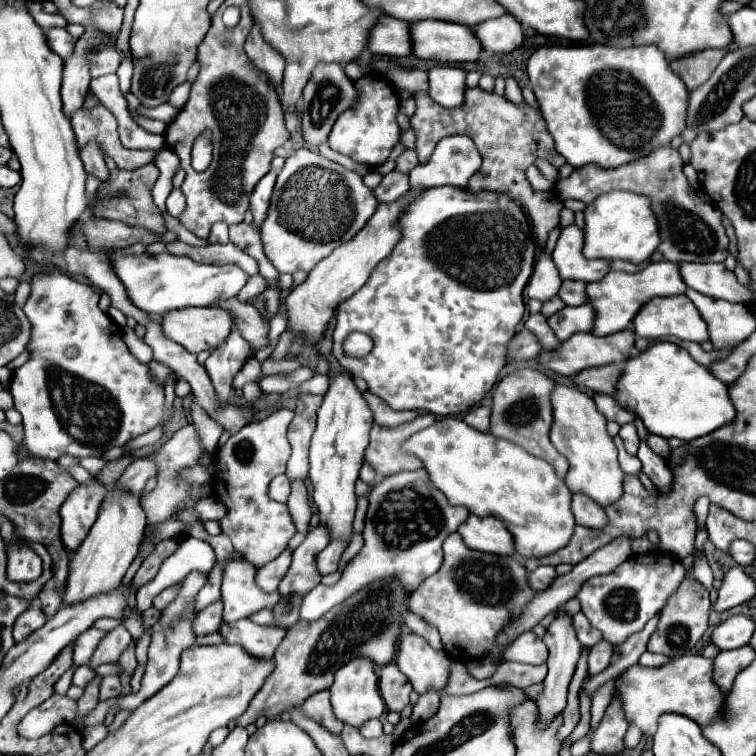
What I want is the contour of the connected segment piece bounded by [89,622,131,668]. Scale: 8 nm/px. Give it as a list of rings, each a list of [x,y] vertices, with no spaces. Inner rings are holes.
[[[121,622],[115,630],[107,632],[105,638],[99,642],[89,668],[97,668],[99,664],[109,664],[109,662],[117,662],[119,654],[127,648],[127,644],[131,642],[131,634],[125,628],[125,624]]]

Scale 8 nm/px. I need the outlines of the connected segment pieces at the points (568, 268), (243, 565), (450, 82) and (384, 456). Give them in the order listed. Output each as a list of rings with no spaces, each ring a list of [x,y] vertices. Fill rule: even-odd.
[[[575,224],[561,230],[557,246],[553,250],[553,262],[563,280],[595,282],[609,272],[609,260],[587,260],[581,254],[583,230]]]
[[[233,560],[225,566],[221,584],[225,624],[251,618],[261,610],[273,610],[279,604],[279,592],[267,594],[265,590],[259,590],[255,574],[257,568],[247,560]]]
[[[435,66],[429,70],[429,96],[445,106],[459,108],[465,102],[467,72],[455,66]]]
[[[421,414],[415,420],[399,424],[395,428],[383,428],[373,424],[371,442],[369,442],[369,450],[365,452],[365,458],[369,460],[369,464],[375,468],[379,476],[391,476],[403,470],[423,468],[419,458],[401,450],[401,446],[409,436],[431,426],[433,422],[435,418],[431,414]]]

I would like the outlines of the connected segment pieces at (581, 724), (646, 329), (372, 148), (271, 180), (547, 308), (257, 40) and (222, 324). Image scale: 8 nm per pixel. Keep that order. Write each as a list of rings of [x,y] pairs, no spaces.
[[[585,688],[579,690],[579,702],[581,702],[581,717],[577,723],[575,730],[569,734],[569,737],[565,740],[573,744],[577,740],[581,740],[590,729],[590,708],[591,708],[591,696],[589,692],[585,692]]]
[[[685,294],[653,298],[647,302],[647,306],[643,306],[641,312],[633,318],[633,330],[641,338],[677,336],[697,344],[709,338],[707,324]]]
[[[367,74],[355,82],[355,88],[359,88],[359,102],[351,106],[351,110],[343,112],[333,130],[329,134],[329,146],[349,158],[353,158],[359,164],[365,164],[369,168],[377,168],[387,160],[393,146],[399,142],[401,130],[397,126],[397,112],[399,112],[399,96],[395,86],[379,74]]]
[[[269,172],[267,176],[263,176],[259,180],[259,184],[255,186],[253,194],[251,194],[251,212],[253,212],[253,224],[259,228],[263,224],[263,218],[267,216],[267,206],[271,200],[271,192],[275,186],[275,172]]]
[[[555,296],[551,300],[543,303],[541,312],[545,317],[549,318],[549,316],[552,316],[565,306],[565,303],[558,296]]]
[[[257,24],[253,26],[253,30],[251,30],[251,34],[245,42],[245,52],[251,58],[251,64],[259,72],[263,72],[275,88],[279,88],[281,82],[283,82],[285,60],[275,50],[271,50],[271,46],[261,38],[261,32],[259,32]]]
[[[207,306],[207,308],[191,308],[191,310],[171,310],[161,318],[163,334],[173,342],[179,342],[185,350],[199,354],[201,350],[213,350],[219,346],[233,322],[227,310]]]

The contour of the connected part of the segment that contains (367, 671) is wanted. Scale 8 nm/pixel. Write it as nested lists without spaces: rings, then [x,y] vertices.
[[[355,658],[355,660],[347,662],[345,666],[341,666],[335,672],[335,682],[331,684],[329,692],[331,692],[333,714],[341,722],[345,722],[345,724],[349,724],[353,728],[361,728],[363,722],[373,720],[373,718],[381,718],[381,714],[385,712],[383,698],[381,698],[381,694],[377,690],[375,670],[373,670],[371,660],[367,660],[367,658]]]

